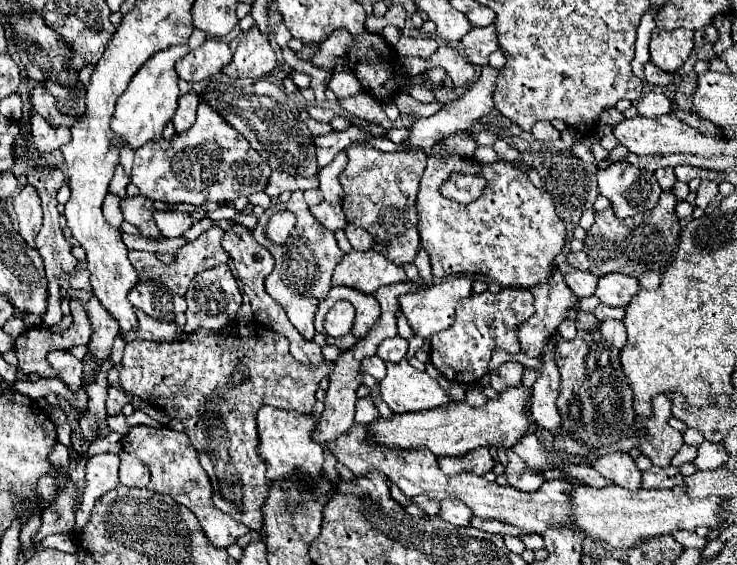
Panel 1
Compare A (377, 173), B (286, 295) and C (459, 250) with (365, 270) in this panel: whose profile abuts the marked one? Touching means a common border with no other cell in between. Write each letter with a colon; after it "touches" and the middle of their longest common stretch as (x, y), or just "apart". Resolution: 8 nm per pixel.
A: touches (386, 257)
B: touches (333, 270)
C: apart

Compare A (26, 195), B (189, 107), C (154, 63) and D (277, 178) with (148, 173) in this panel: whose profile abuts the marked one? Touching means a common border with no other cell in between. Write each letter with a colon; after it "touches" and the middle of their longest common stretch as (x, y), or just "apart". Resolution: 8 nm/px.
A: apart
B: touches (195, 118)
C: touches (148, 141)
D: touches (266, 181)

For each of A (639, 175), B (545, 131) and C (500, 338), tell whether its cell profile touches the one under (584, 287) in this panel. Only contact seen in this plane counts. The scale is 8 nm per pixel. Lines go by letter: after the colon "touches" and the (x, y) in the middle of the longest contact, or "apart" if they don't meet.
A: apart
B: apart
C: apart

